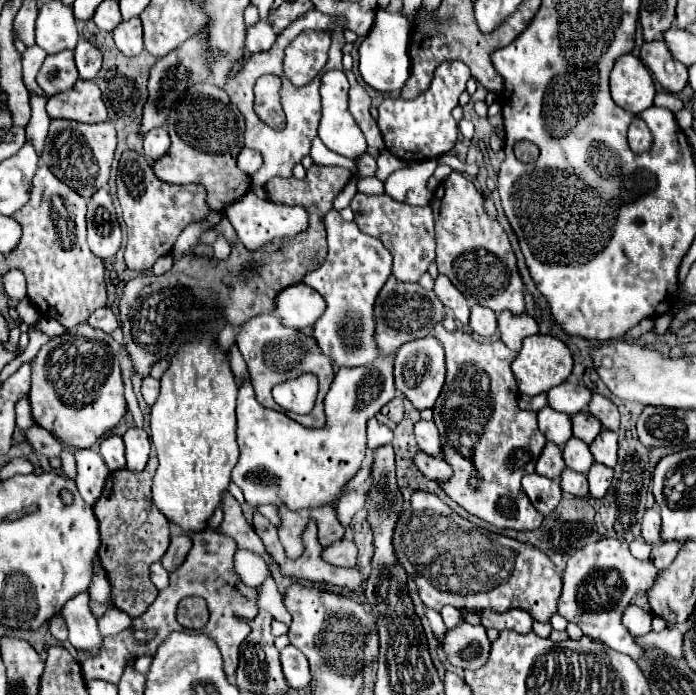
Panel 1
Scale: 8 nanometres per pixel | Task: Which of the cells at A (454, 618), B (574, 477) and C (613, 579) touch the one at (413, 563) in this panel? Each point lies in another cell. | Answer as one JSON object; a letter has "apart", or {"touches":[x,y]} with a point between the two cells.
{"A":{"touches":[451,605]},"B":"apart","C":{"touches":[560,592]}}

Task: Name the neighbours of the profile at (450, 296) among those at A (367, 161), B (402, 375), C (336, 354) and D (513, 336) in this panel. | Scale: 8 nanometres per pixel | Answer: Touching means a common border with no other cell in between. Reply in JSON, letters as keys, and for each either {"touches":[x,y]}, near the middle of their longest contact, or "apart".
{"A":"apart","B":"apart","C":"apart","D":"apart"}

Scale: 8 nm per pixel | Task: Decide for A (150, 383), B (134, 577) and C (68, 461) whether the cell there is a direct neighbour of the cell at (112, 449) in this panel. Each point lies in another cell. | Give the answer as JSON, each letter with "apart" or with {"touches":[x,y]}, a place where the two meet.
{"A":"apart","B":{"touches":[117,469]},"C":"apart"}

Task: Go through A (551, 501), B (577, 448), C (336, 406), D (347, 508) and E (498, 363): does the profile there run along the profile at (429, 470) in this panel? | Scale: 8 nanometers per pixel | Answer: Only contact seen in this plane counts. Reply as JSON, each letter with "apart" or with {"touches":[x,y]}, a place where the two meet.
{"A":"apart","B":"apart","C":"apart","D":"apart","E":{"touches":[452,471]}}

